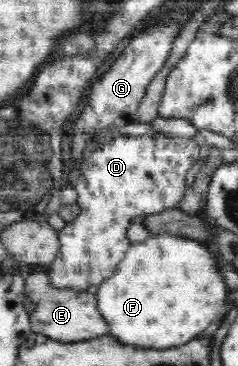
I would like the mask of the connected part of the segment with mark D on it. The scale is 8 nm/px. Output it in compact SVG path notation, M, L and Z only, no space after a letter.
M118 135L110 139L109 144L101 145L92 152L83 162L80 177L73 186L78 194L76 203L80 213L57 231L59 255L48 266L48 277L53 282L53 288L57 286L57 289L71 288L74 292L87 291L91 286L101 285L114 274L131 244L127 237L131 220L135 216L162 213L164 210L179 207L186 192L187 172L199 160L199 148L200 145L193 139L183 137Z

